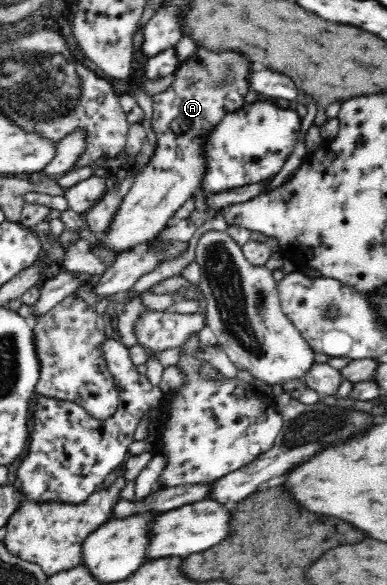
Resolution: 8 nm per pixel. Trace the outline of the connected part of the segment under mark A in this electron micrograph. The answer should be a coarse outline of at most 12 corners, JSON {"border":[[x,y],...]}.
{"border":[[196,45],[151,95],[155,149],[100,237],[150,242],[193,198],[250,63]]}

